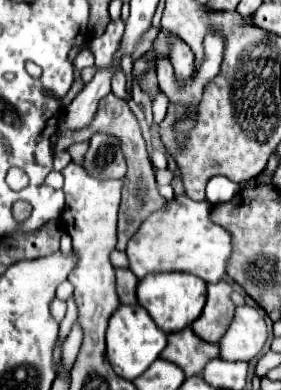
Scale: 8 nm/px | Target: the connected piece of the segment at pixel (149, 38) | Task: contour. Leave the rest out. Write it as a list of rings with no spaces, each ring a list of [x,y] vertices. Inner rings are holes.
[[[152,27],[152,29],[142,37],[136,51],[132,55],[133,60],[140,58],[151,48],[152,41],[154,41],[154,37],[156,37],[156,35],[158,35],[158,29],[156,29],[156,27]]]

